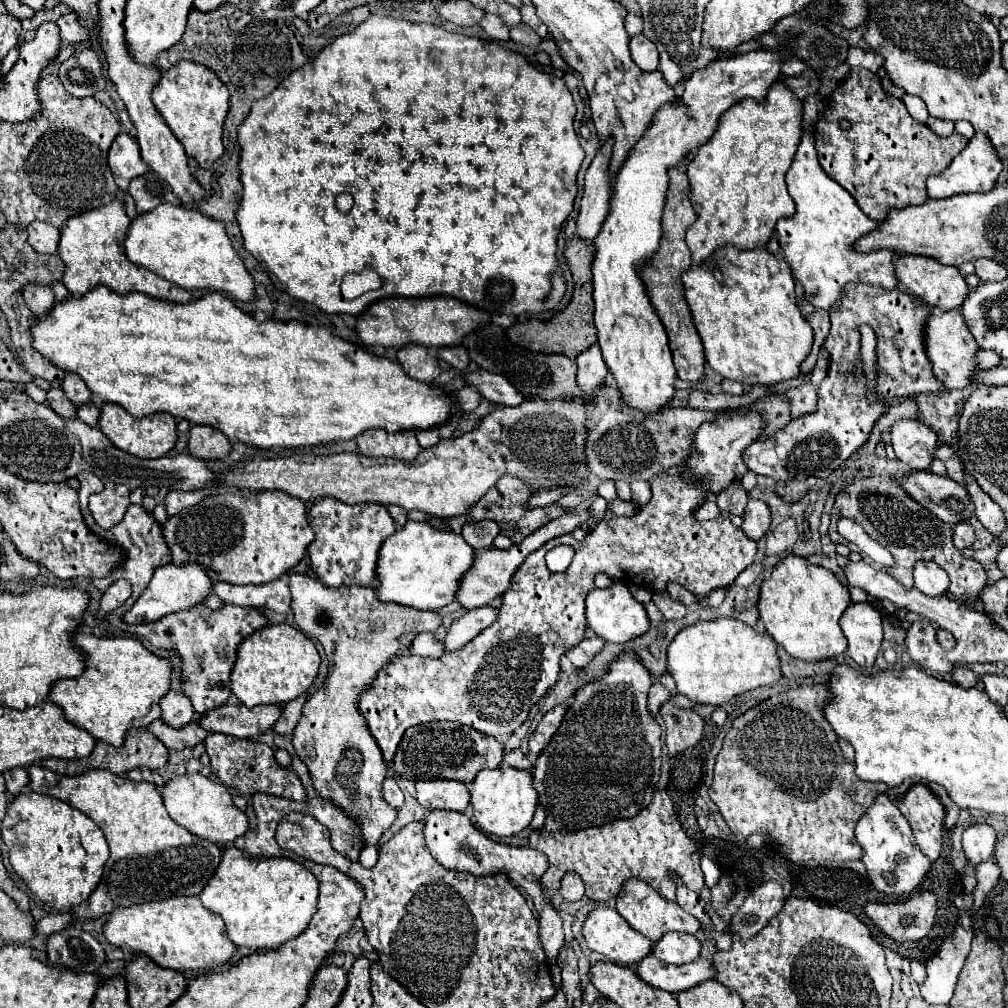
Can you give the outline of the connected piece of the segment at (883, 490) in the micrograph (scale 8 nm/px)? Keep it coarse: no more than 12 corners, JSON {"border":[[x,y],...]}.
{"border":[[888,475],[846,485],[832,523],[848,517],[896,559],[912,587],[936,561],[950,593],[978,599],[984,567],[952,543],[952,525]]}

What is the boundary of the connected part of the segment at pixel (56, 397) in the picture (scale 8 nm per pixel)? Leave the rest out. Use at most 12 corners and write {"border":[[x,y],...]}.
{"border":[[60,387],[48,391],[48,405],[60,417],[76,417],[76,405]]}

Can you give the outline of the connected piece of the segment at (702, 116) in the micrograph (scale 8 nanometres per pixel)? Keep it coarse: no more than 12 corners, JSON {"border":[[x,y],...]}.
{"border":[[782,49],[684,81],[616,177],[594,239],[594,323],[630,409],[676,369],[640,267],[660,245],[668,167],[780,77]]}

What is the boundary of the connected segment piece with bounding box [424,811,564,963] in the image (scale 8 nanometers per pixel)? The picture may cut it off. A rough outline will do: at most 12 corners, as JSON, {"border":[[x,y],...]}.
{"border":[[430,811],[424,837],[446,869],[508,875],[534,901],[550,963],[562,917],[540,885],[548,859],[496,843],[464,813]]}

